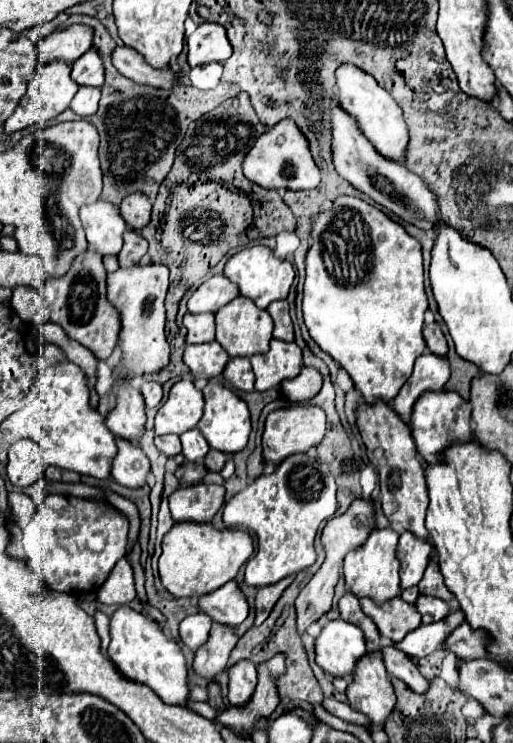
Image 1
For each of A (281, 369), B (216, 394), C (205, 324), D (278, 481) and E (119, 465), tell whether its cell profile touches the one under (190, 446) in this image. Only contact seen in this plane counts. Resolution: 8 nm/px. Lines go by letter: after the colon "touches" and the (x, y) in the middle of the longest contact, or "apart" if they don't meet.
A: apart
B: touches (204, 437)
C: apart
D: apart
E: apart

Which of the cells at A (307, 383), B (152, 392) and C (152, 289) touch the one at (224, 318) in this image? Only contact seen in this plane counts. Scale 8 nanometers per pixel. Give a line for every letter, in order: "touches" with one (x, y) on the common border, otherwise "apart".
A: apart
B: apart
C: apart

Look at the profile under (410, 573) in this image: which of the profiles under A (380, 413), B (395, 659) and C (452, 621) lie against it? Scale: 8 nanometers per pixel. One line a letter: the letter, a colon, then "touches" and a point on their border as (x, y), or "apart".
A: touches (415, 535)
B: apart
C: apart

